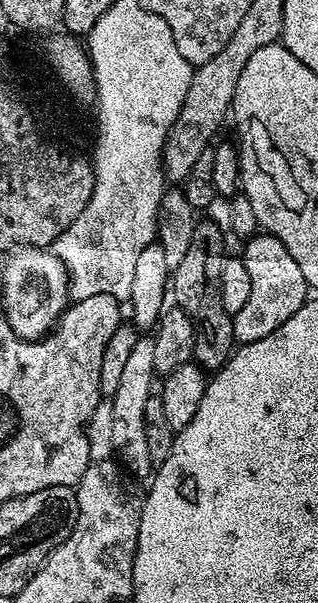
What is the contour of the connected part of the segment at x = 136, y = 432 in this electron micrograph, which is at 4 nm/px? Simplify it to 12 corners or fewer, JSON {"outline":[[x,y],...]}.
{"outline":[[142,335],[110,399],[119,464],[135,478],[154,471],[146,402],[154,345]]}

